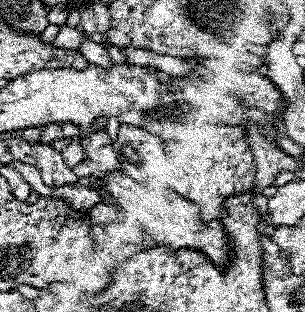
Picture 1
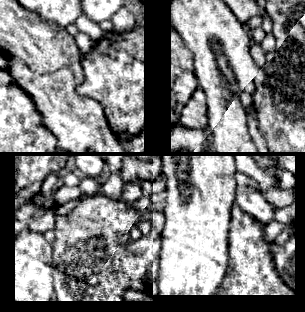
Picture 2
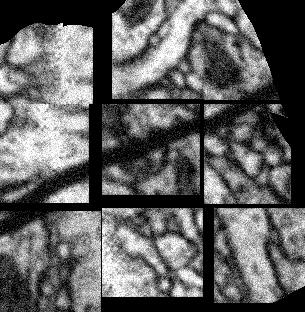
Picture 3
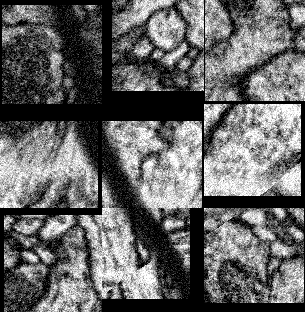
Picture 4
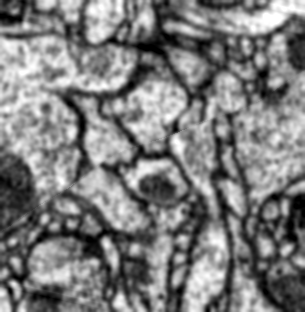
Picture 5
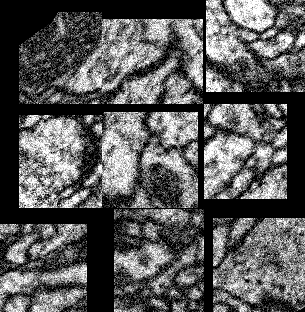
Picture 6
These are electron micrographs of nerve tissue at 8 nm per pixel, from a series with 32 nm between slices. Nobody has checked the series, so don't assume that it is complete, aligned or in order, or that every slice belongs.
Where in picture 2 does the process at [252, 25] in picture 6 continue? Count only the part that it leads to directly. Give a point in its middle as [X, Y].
[100, 0]

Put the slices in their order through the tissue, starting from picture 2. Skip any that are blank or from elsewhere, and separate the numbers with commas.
2, 4, 1, 3, 5, 6

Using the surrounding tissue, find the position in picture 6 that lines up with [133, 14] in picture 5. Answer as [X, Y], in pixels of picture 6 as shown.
[265, 38]

